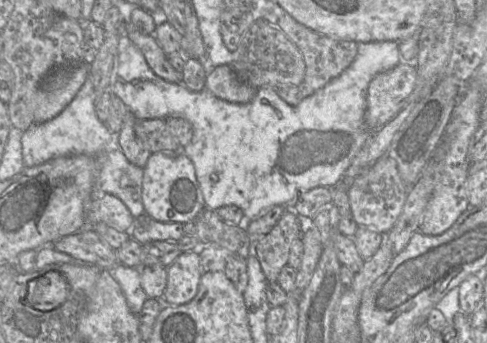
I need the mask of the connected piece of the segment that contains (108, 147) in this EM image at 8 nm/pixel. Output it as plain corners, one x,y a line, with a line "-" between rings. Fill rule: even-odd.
89,74
66,108
53,119
35,124
24,131
21,143
25,167
37,166
57,157
85,154
98,161
100,170
100,155
107,155
115,149
120,149
117,134
112,133
96,114
94,83

